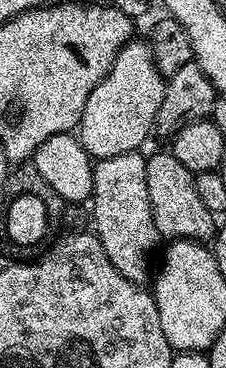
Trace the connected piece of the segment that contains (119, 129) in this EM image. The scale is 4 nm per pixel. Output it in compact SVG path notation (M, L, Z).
M131 41L122 46L112 61L112 69L88 93L88 105L76 128L78 140L90 158L97 161L108 157L120 157L120 153L137 151L142 142L155 130L154 122L160 111L160 101L164 101L166 79L158 71L152 57L149 42Z

